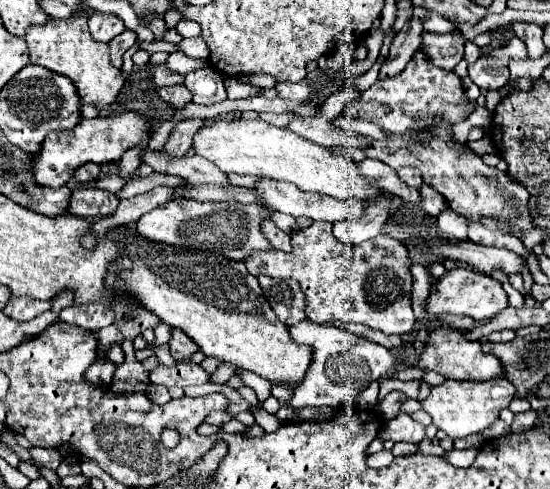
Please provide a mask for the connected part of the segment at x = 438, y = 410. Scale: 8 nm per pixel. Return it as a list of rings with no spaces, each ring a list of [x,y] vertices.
[[[500,377],[500,381],[454,381],[446,379],[442,385],[432,387],[430,397],[422,401],[424,411],[432,417],[432,423],[444,431],[448,437],[466,437],[472,433],[482,433],[488,429],[498,417],[500,411],[510,405],[510,401],[518,395],[514,383]]]

